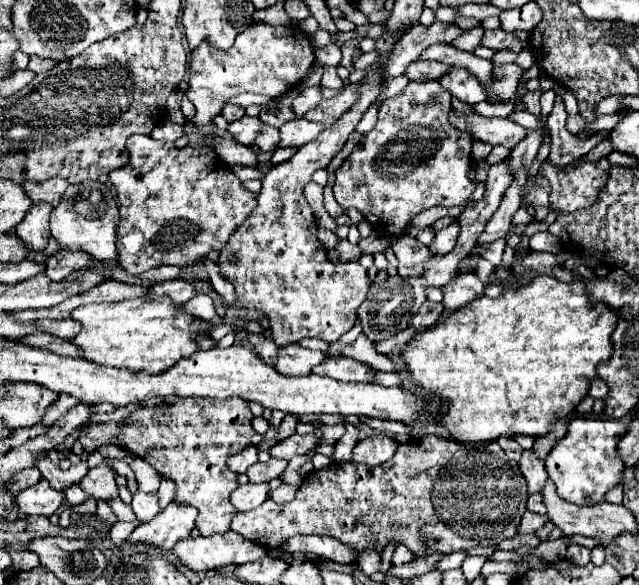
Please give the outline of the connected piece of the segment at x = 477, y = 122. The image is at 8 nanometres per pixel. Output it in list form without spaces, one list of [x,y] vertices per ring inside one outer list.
[[[453,113],[453,125],[457,129],[465,129],[473,139],[481,139],[491,145],[503,145],[507,149],[513,149],[519,141],[525,139],[527,131],[509,121],[509,119],[487,119],[477,113]]]

